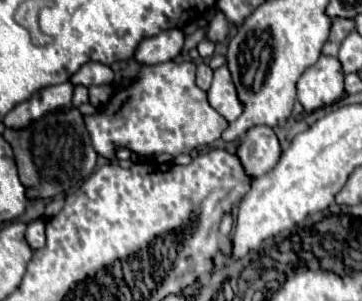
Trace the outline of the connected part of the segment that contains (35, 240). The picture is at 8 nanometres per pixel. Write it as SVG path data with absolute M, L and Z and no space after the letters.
M33 219L33 221L29 221L27 223L25 239L31 245L31 249L45 247L45 219Z

